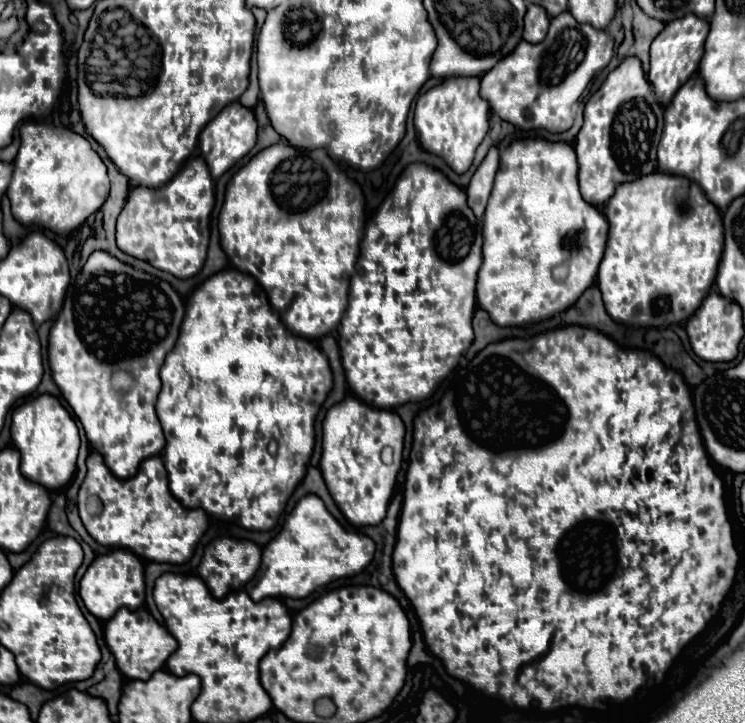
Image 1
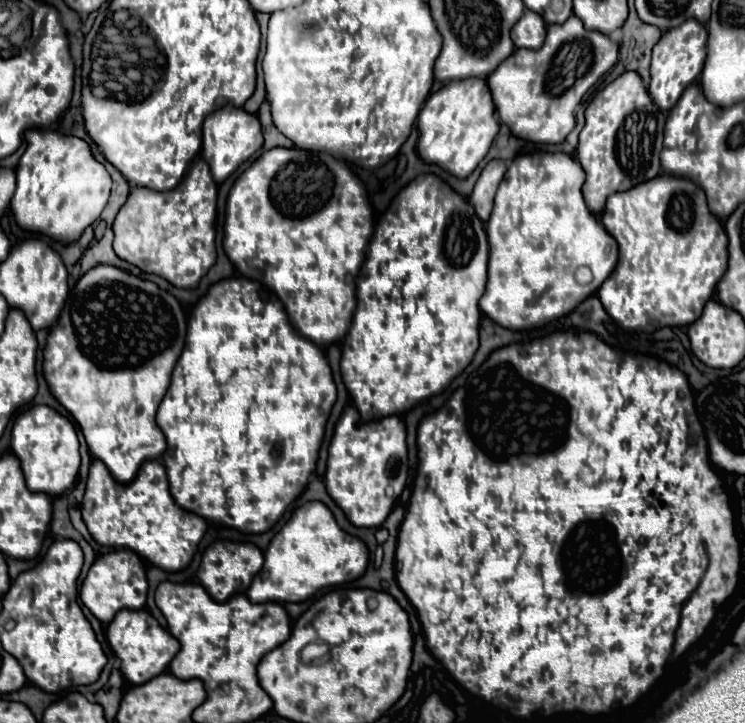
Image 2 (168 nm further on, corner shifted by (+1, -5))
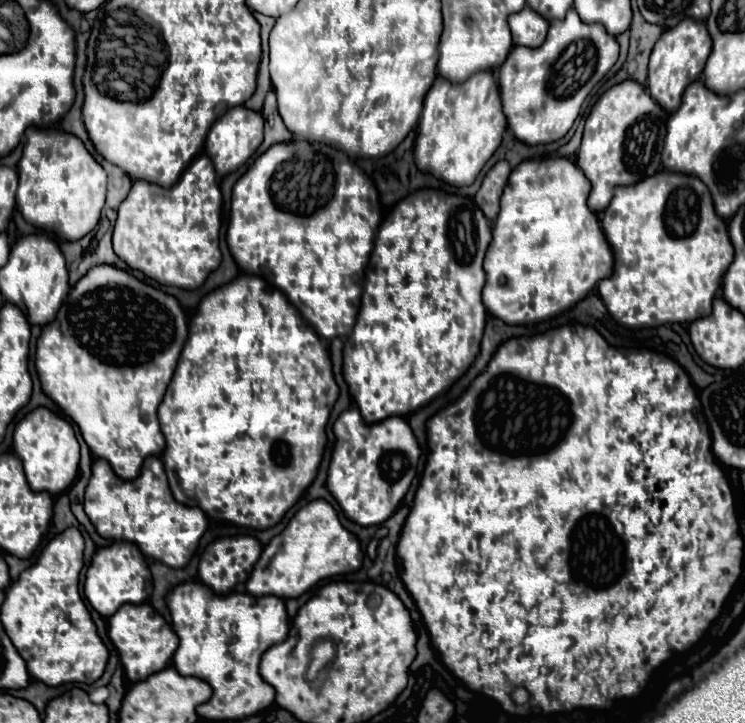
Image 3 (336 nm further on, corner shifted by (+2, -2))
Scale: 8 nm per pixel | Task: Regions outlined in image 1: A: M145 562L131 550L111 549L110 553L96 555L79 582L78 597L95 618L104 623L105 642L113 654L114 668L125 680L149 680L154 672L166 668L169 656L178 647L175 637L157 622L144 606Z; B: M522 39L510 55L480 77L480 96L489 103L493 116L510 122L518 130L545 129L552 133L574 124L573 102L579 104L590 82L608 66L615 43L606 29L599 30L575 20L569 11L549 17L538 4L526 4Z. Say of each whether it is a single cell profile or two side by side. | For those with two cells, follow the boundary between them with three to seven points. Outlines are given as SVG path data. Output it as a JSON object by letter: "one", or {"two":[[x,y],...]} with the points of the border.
{"A":{"two":[[143,606],[134,609],[121,607],[104,623]]},"B":{"two":[[550,17],[547,33],[541,41],[530,43],[525,39],[521,39]]}}

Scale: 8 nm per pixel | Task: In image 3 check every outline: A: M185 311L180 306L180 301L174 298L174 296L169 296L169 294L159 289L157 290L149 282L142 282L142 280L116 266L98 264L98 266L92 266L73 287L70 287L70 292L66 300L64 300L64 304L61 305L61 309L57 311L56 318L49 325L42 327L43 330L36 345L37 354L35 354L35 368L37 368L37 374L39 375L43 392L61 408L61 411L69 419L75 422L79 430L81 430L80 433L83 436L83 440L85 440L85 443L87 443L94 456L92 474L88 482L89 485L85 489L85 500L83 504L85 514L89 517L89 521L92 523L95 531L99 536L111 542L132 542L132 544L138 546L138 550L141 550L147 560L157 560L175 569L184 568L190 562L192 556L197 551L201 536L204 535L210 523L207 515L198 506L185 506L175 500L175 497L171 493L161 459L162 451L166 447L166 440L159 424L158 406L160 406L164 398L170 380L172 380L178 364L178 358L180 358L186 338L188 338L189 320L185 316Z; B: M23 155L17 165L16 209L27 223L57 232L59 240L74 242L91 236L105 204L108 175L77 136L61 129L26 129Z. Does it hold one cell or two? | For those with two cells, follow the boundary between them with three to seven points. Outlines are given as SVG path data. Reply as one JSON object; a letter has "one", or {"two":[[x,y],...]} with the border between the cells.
{"A":{"two":[[160,456],[149,455],[132,479],[119,477],[104,459],[94,458]]},"B":"one"}

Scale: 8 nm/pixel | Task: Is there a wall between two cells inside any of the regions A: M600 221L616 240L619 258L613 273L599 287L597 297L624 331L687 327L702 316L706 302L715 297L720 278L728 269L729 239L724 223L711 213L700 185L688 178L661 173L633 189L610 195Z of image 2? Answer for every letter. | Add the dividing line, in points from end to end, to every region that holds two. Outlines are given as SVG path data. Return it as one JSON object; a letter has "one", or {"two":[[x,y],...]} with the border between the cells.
{"A":"one"}

